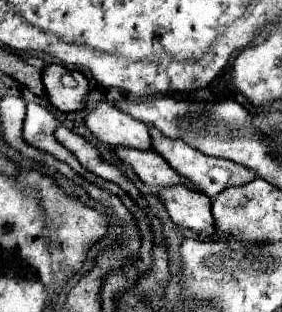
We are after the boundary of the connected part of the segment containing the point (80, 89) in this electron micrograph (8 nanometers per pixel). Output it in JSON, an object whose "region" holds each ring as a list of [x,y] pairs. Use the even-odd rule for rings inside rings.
{"region":[[[46,65],[44,67],[44,73],[42,73],[42,81],[44,81],[44,91],[46,91],[46,97],[48,101],[60,109],[60,111],[78,111],[82,109],[82,101],[84,101],[84,95],[88,93],[88,81],[86,77],[80,73],[80,71],[68,71],[66,67],[62,65]],[[64,71],[66,75],[72,75],[76,85],[74,87],[68,87],[62,83],[62,77],[64,77]]]}

